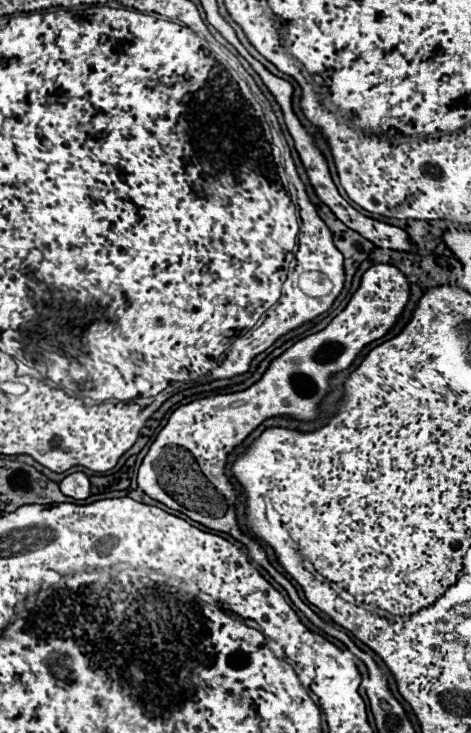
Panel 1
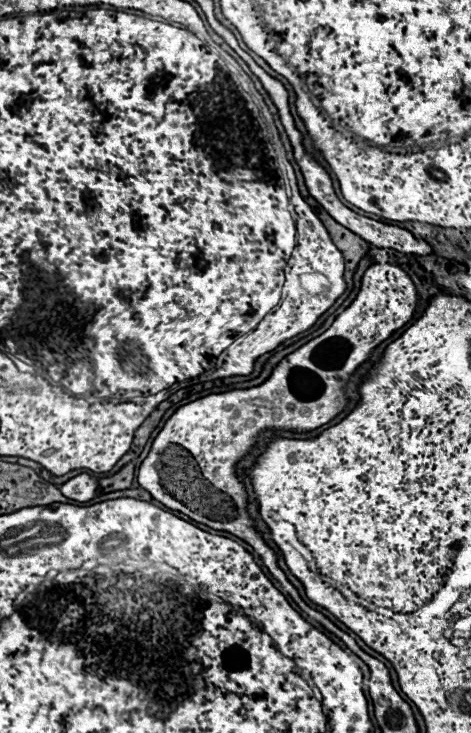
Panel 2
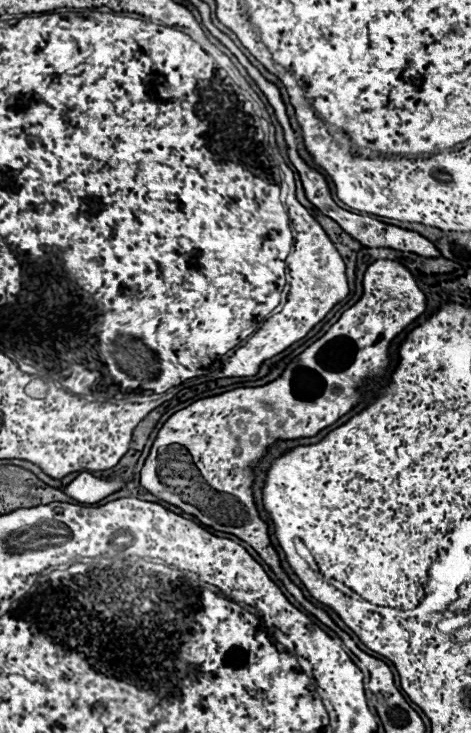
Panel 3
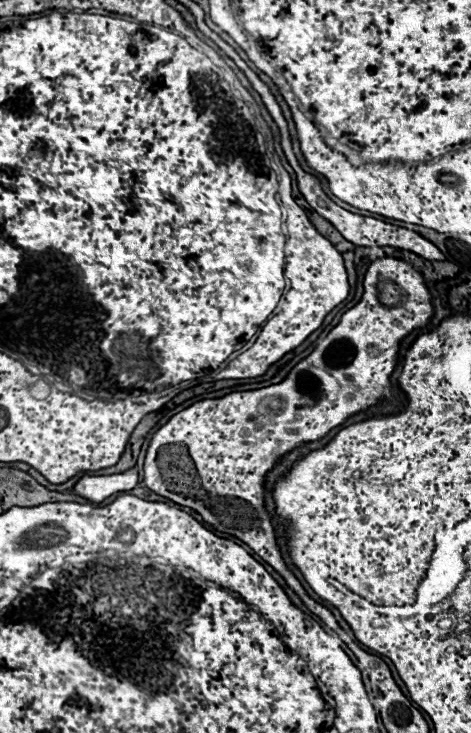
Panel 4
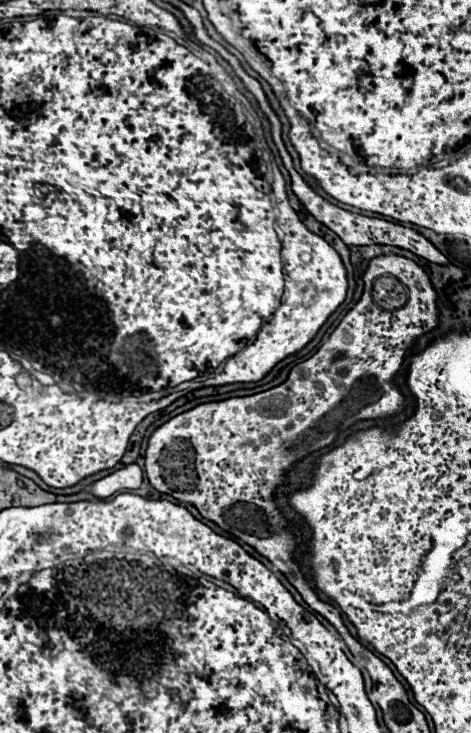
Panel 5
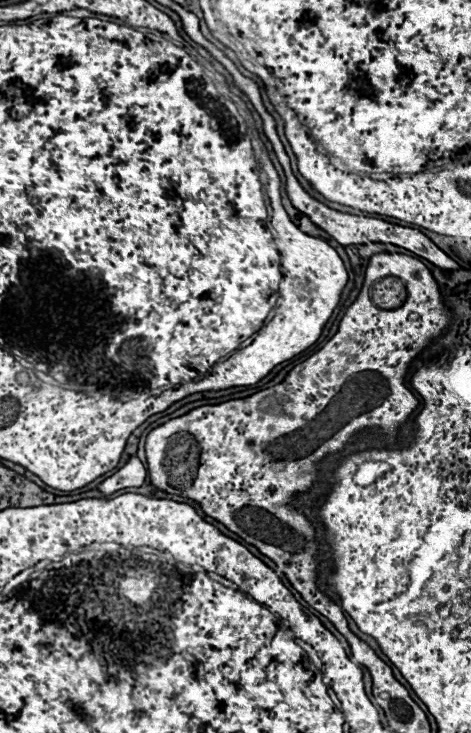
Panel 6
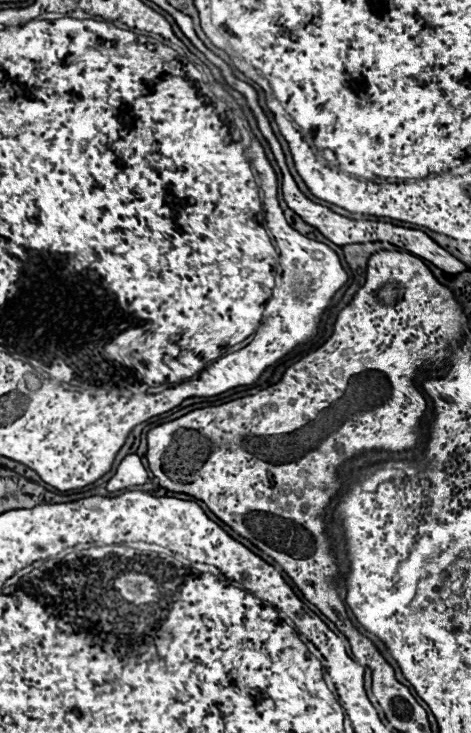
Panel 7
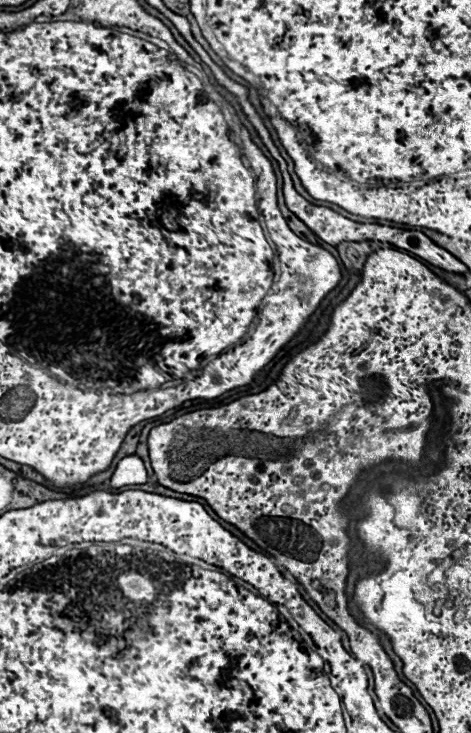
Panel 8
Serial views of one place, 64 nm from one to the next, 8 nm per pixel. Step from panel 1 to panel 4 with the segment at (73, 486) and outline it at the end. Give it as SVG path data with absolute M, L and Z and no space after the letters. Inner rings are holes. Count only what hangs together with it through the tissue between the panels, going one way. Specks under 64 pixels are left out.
M130 468L126 472L112 476L84 476L74 486L74 494L84 496L90 502L102 502L116 492L136 488L136 484L138 484L138 470Z

